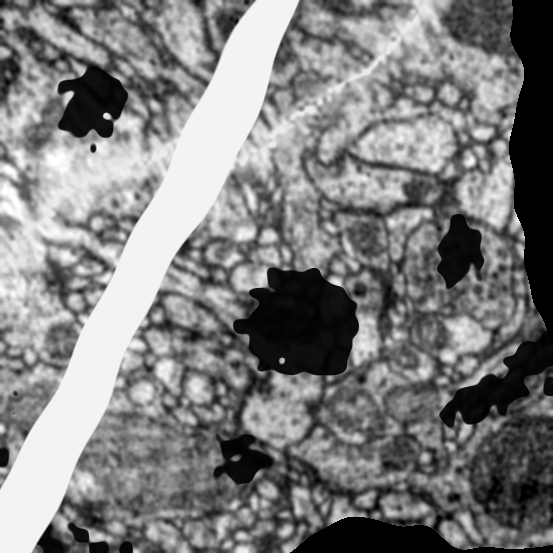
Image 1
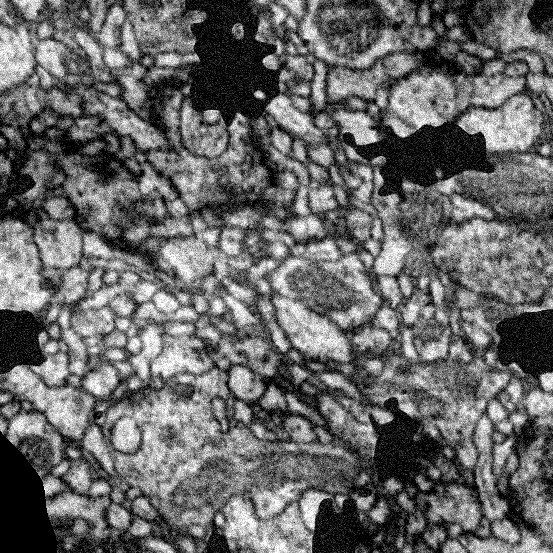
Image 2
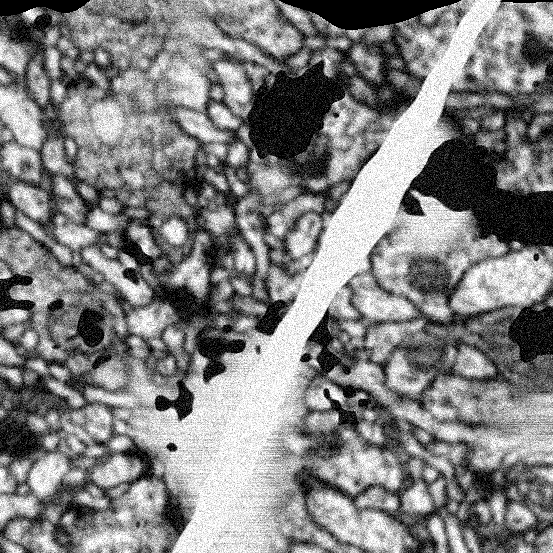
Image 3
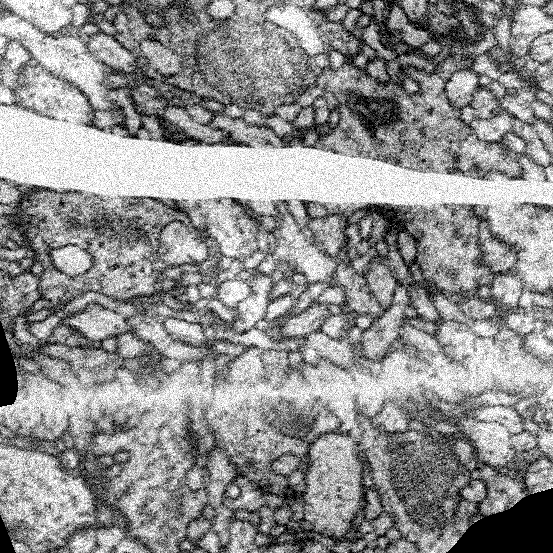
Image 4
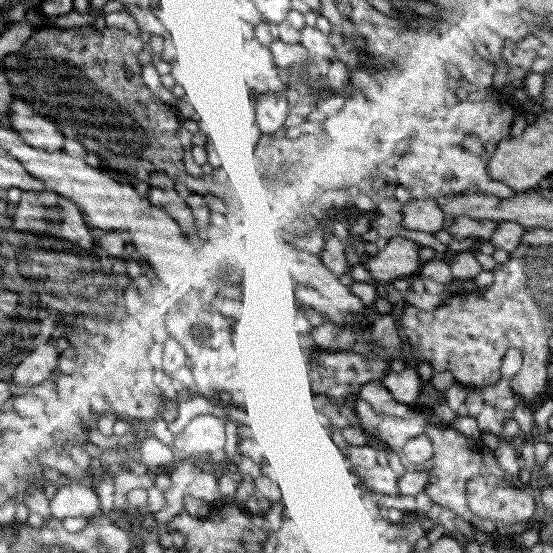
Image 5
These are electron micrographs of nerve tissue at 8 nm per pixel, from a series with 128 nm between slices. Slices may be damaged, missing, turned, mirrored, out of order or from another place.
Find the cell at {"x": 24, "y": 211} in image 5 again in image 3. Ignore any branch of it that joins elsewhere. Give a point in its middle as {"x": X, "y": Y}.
{"x": 67, "y": 200}

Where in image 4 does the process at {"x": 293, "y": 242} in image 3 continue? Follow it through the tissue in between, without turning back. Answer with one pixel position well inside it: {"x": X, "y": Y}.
{"x": 251, "y": 365}

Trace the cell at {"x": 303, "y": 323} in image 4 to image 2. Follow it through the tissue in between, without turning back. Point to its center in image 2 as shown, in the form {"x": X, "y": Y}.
{"x": 323, "y": 200}

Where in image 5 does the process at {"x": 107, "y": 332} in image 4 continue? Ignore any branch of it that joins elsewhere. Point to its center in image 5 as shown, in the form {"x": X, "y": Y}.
{"x": 256, "y": 65}

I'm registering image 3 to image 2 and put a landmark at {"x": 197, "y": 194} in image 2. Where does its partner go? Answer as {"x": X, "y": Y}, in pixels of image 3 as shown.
{"x": 153, "y": 323}

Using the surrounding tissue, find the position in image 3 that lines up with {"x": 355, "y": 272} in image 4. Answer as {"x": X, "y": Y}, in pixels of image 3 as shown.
{"x": 312, "y": 371}

